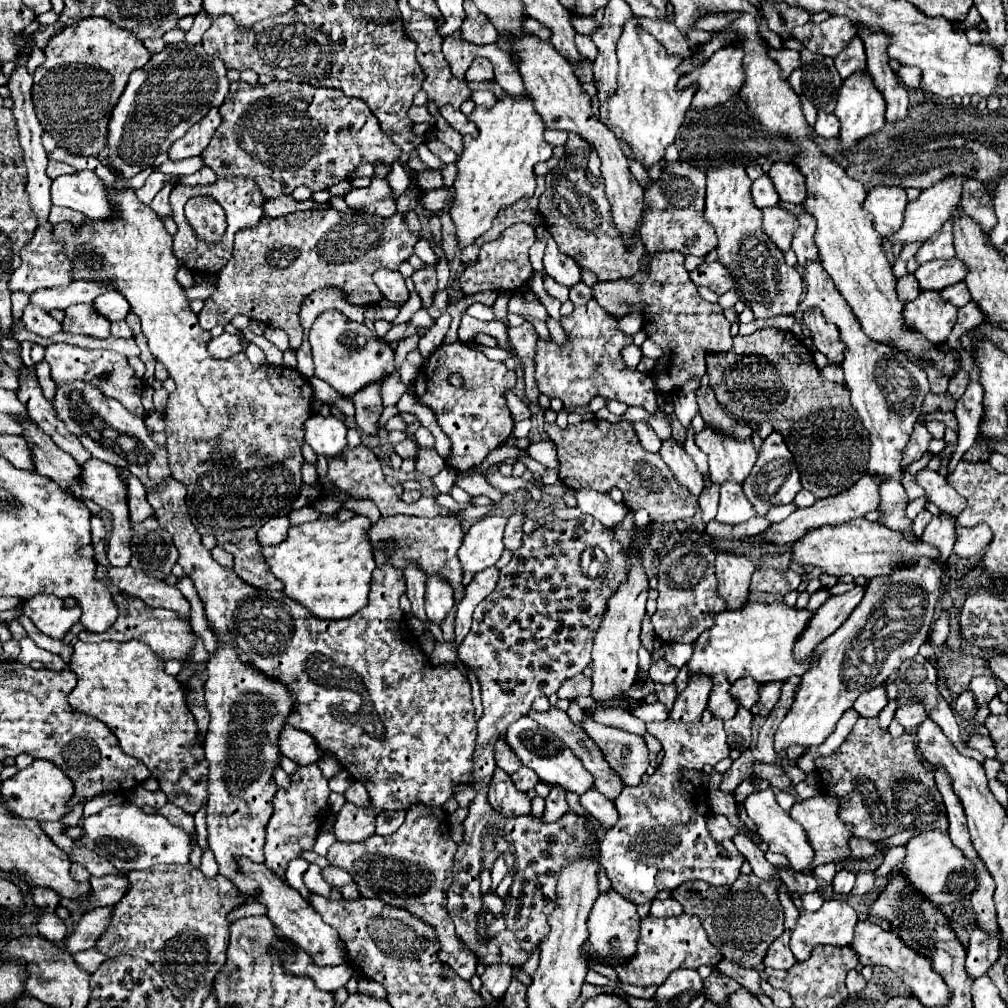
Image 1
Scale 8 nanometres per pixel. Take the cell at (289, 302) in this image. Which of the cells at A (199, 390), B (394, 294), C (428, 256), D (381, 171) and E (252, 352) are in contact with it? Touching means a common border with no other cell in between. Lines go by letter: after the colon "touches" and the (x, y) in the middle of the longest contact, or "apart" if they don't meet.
A: touches (200, 324)
B: touches (376, 284)
C: touches (416, 242)
D: touches (380, 214)
E: apart

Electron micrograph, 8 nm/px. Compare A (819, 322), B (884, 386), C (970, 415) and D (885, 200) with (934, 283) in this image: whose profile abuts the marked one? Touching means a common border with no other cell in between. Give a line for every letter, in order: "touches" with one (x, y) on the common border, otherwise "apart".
A: apart
B: apart
C: apart
D: apart

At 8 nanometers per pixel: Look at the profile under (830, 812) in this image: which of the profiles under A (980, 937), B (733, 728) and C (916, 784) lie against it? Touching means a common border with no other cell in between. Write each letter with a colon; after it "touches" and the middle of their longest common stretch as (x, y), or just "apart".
A: apart
B: apart
C: touches (838, 811)

